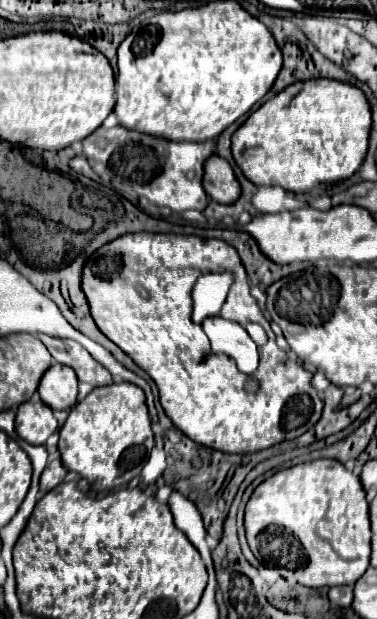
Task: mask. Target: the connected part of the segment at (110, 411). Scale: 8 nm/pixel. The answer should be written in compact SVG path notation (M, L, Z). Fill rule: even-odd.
M110 384L94 388L70 410L58 440L62 464L86 478L96 492L124 486L132 478L140 476L152 448L154 434L146 398L144 392L134 384Z

